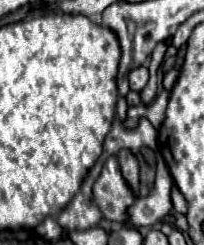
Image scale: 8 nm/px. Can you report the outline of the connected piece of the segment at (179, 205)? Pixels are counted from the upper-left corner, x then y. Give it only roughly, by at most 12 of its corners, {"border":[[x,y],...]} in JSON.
{"border":[[172,187],[171,201],[176,212],[187,213],[187,201],[177,187]]}

